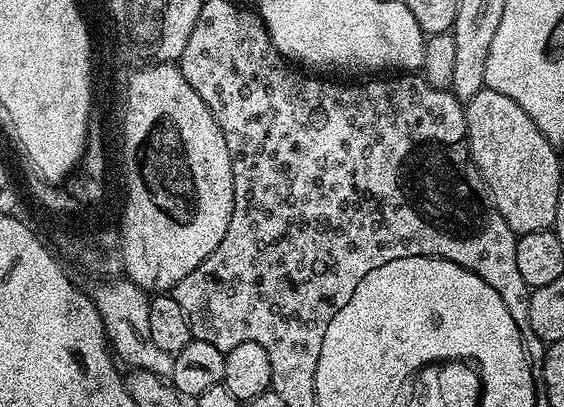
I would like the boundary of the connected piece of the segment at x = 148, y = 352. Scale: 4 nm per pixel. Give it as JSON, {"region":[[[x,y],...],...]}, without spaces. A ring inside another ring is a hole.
{"region":[[[117,278],[114,284],[101,284],[91,292],[93,305],[99,310],[99,318],[105,327],[105,335],[110,349],[122,365],[130,364],[130,369],[142,368],[162,378],[173,375],[174,353],[159,350],[151,342],[151,310],[149,309],[150,293],[138,284],[132,284],[128,278]]]}

